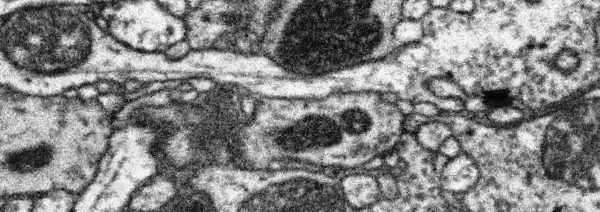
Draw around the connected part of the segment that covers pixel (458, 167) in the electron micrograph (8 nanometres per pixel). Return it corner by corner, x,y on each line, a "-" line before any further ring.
459,154
447,162
440,174
440,185
445,192
467,192
478,179
479,171
467,156

